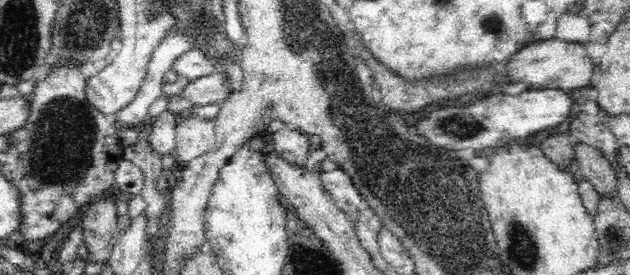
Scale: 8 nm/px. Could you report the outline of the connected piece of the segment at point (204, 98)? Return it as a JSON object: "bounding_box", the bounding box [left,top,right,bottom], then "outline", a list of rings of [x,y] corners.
{"bounding_box":[179,70,232,105],"outline":[[[222,70],[195,80],[192,80],[179,94],[193,105],[212,105],[216,101],[224,101],[232,95],[232,79],[222,74]]]}

